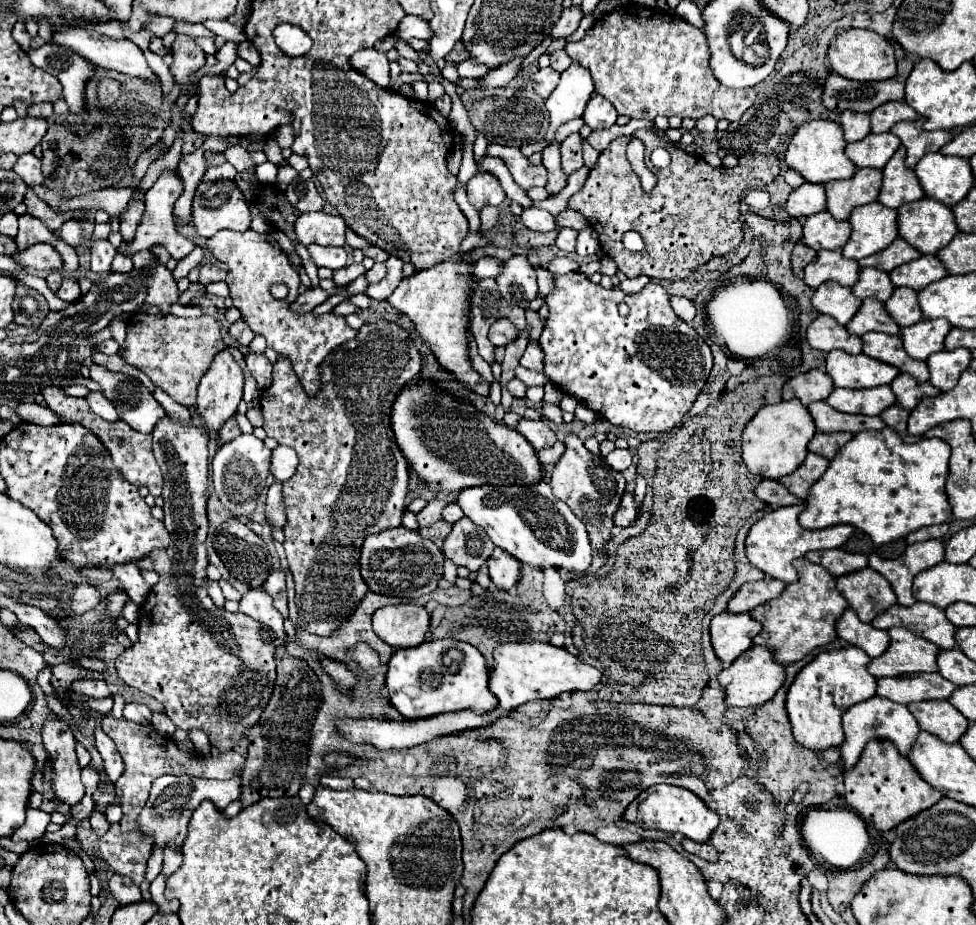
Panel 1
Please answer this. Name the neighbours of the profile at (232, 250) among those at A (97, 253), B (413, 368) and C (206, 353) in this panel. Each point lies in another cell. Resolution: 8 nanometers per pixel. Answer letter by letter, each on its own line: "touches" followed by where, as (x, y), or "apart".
A: apart
B: touches (317, 367)
C: apart

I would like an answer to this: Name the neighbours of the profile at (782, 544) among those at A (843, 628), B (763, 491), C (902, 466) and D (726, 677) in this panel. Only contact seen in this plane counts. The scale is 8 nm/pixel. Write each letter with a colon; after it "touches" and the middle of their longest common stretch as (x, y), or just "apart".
A: apart
B: touches (789, 505)
C: touches (820, 528)
D: apart

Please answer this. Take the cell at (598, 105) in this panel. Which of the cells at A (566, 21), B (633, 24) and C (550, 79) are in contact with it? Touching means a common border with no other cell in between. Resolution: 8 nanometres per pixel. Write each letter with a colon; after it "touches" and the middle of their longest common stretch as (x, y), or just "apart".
A: apart
B: touches (608, 100)
C: apart

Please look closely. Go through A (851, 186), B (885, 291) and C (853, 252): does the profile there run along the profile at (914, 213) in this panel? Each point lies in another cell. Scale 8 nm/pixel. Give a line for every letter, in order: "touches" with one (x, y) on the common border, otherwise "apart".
A: apart
B: apart
C: touches (896, 223)

